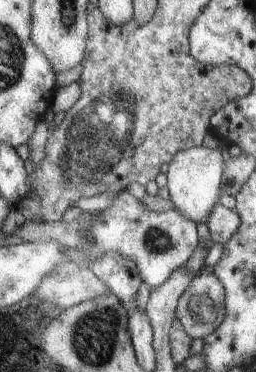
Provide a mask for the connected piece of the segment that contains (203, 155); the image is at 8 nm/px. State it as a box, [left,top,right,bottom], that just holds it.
[167,147,226,222]

